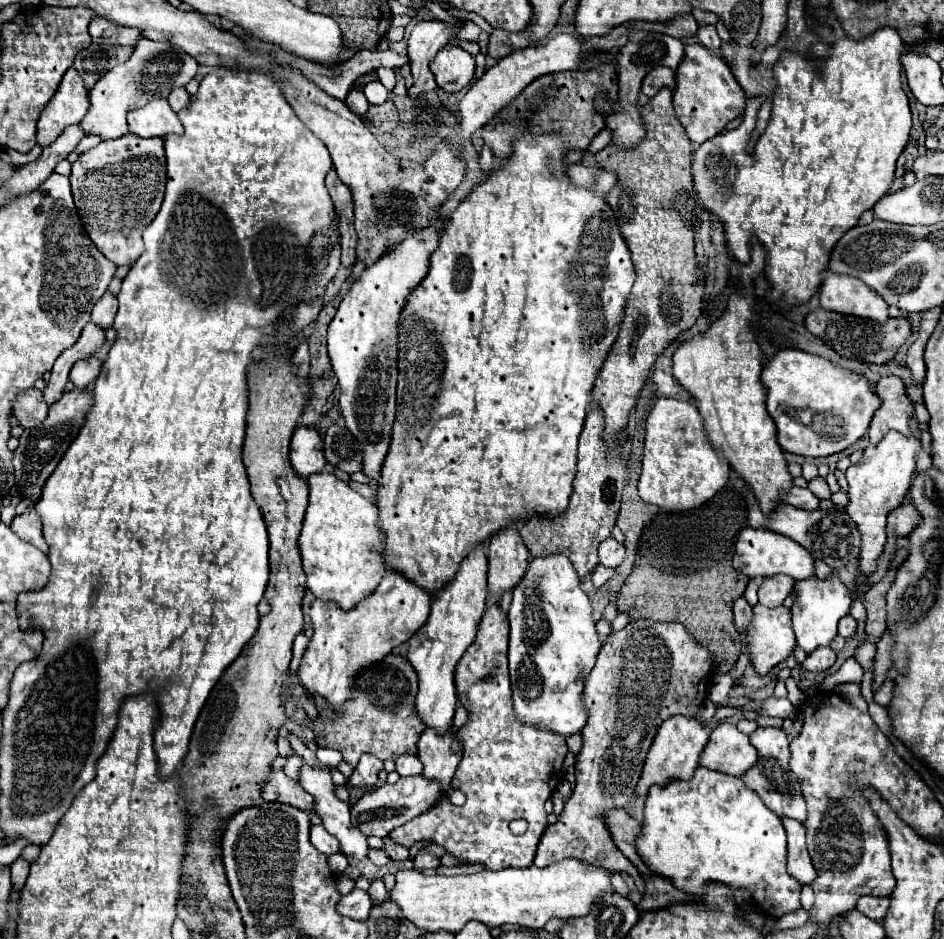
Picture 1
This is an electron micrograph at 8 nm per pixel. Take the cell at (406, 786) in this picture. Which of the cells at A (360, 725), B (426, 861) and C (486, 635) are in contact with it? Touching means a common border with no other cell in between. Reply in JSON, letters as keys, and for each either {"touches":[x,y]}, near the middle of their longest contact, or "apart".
{"A":"apart","B":"apart","C":{"touches":[418,814]}}

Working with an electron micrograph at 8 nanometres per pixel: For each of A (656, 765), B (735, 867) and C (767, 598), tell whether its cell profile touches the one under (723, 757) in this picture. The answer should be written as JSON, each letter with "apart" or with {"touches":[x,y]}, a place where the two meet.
{"A":{"touches":[705,747]},"B":{"touches":[719,771]},"C":"apart"}

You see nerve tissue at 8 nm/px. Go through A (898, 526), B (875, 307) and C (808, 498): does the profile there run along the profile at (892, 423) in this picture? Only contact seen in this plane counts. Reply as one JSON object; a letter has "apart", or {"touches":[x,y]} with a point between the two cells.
{"A":"apart","B":"apart","C":"apart"}

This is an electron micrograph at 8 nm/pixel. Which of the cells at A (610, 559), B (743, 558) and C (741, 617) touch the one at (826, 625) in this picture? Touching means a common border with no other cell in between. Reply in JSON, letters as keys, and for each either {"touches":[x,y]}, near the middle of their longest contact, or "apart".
{"A":"apart","B":{"touches":[805,579]},"C":"apart"}

